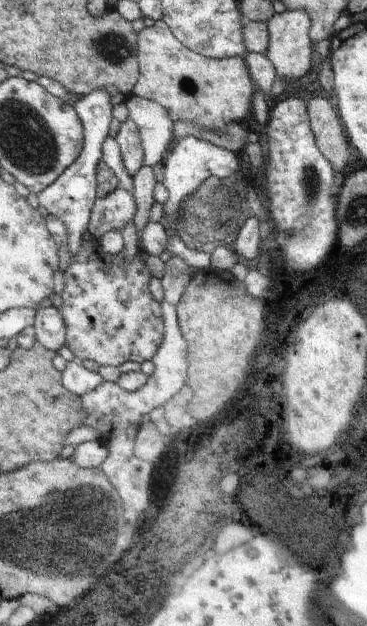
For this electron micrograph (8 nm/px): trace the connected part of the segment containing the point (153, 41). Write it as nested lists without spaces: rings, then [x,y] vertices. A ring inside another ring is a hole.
[[[164,21],[139,32],[140,79],[133,95],[158,102],[169,111],[173,122],[193,122],[207,130],[225,132],[229,124],[242,122],[253,113],[253,94],[257,84],[242,56],[212,59],[185,46]]]

